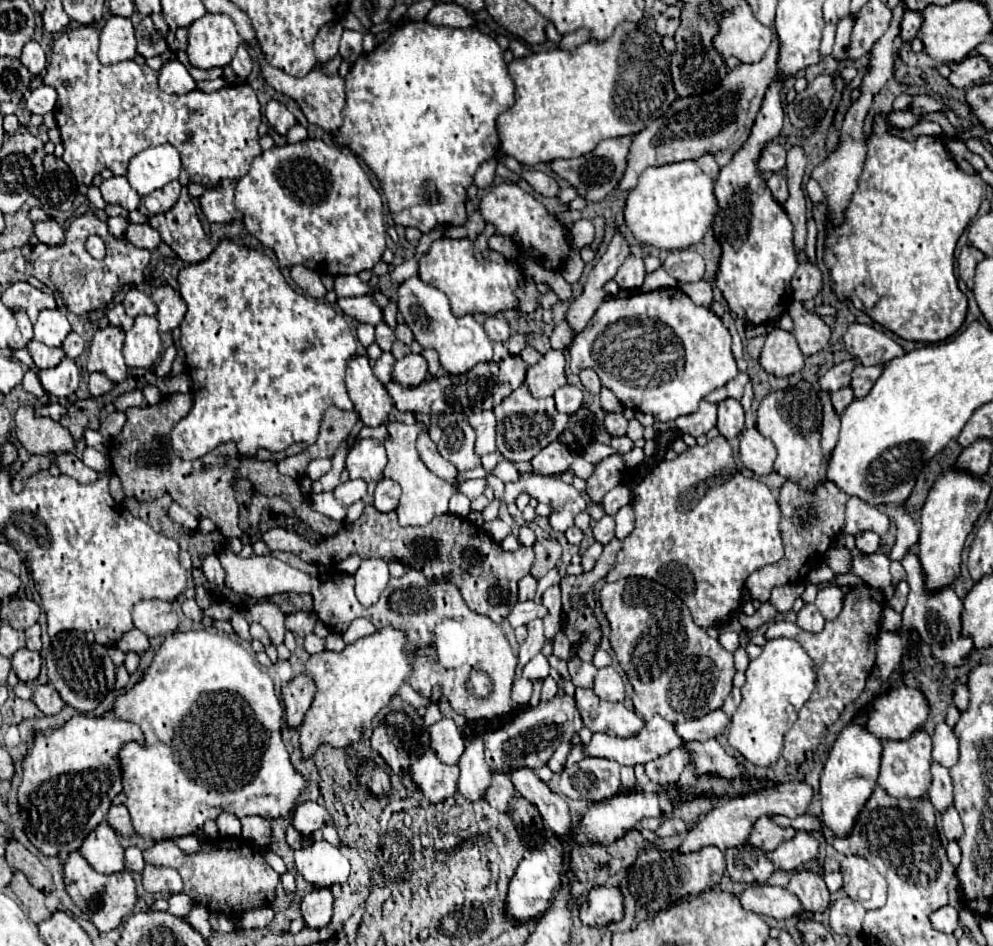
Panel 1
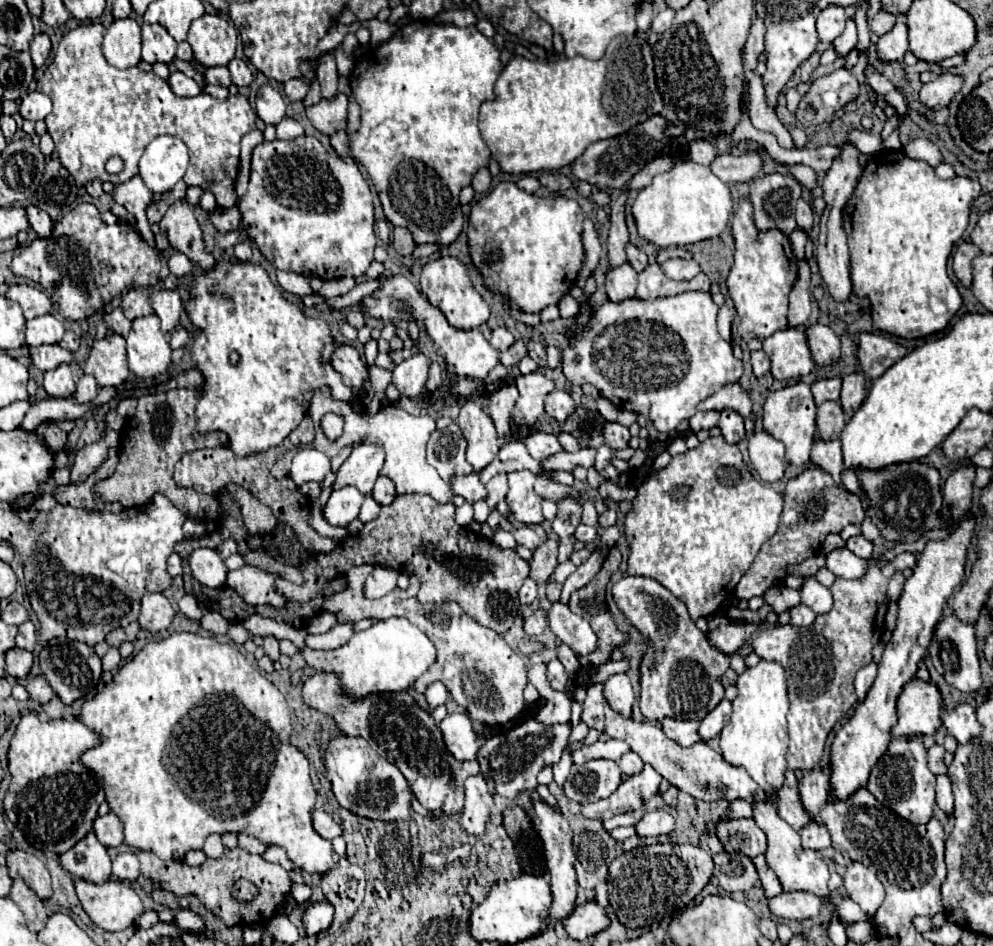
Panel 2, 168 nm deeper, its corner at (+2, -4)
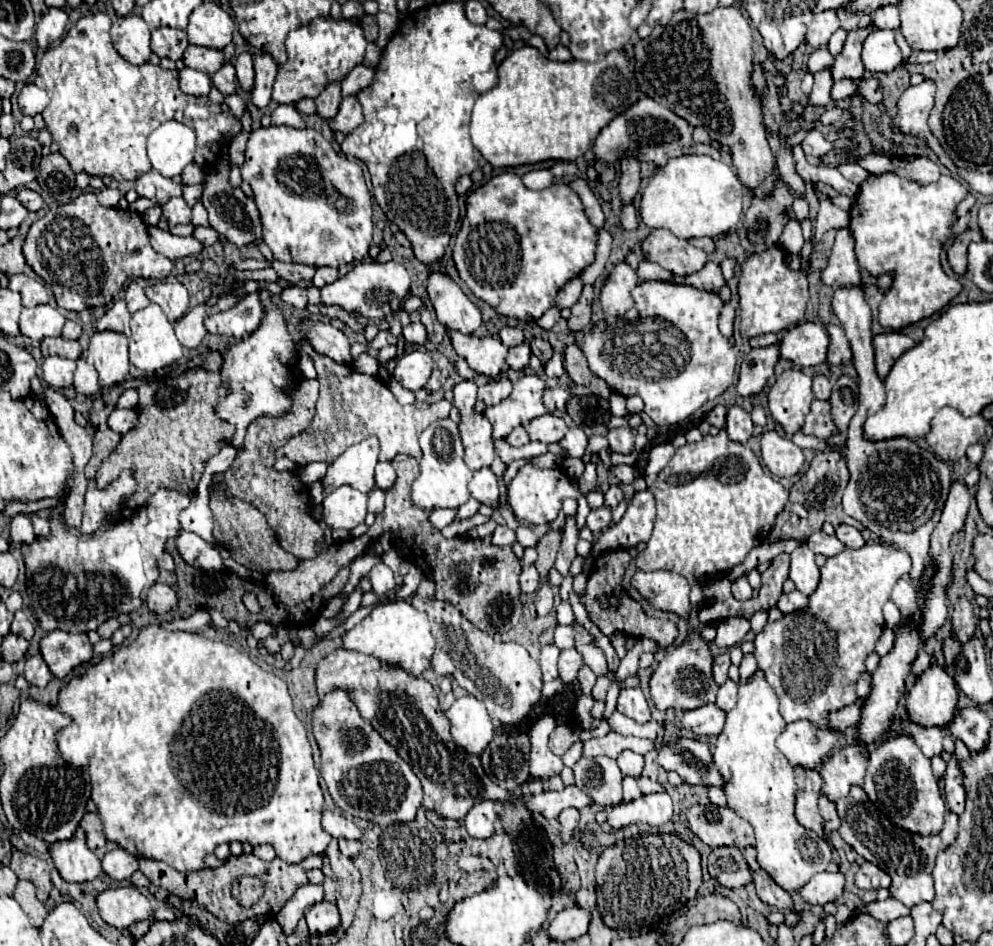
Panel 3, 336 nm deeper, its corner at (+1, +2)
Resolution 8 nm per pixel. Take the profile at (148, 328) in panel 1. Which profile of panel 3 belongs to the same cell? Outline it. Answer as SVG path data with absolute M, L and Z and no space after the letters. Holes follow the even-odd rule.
M149 304L147 308L135 312L131 316L131 336L129 336L129 360L139 370L155 372L163 366L173 364L183 356L183 346L175 336L173 324L167 320L165 312L159 308L159 304Z

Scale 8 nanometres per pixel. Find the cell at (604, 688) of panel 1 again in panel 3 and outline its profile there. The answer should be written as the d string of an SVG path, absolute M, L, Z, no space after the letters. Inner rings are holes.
M625 688L619 694L619 704L617 710L629 718L633 718L639 724L645 724L651 720L651 710L649 704L641 692L641 688Z

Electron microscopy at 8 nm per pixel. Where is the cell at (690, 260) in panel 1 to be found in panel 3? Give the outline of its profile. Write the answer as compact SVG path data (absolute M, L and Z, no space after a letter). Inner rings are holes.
M651 230L641 242L645 260L657 262L675 276L689 276L707 264L707 252L691 246L687 240L673 236L669 230Z

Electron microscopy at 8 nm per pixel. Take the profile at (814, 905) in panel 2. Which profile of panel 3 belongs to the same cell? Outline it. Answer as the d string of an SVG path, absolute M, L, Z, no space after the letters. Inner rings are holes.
M821 872L815 874L801 890L799 894L809 902L809 904L827 904L835 902L841 898L845 886L845 874L843 872Z

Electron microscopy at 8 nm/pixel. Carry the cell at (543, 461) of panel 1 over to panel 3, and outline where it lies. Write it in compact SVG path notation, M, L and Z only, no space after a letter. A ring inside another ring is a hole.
M543 414L543 416L537 416L533 418L533 422L529 422L525 426L527 434L531 440L539 440L543 444L551 444L551 442L559 442L565 432L567 432L567 424L563 418L559 416L553 416L553 414Z

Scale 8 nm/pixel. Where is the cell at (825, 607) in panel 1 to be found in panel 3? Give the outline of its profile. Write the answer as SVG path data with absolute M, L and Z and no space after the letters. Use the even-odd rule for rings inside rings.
M801 544L791 552L789 578L795 582L797 590L803 592L805 596L813 594L813 590L817 588L819 568L815 564L815 554L807 548L807 544Z

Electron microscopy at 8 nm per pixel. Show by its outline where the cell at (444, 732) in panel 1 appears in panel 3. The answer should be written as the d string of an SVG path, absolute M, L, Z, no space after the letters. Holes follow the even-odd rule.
M467 694L457 698L445 714L451 722L453 740L467 752L481 756L495 734L495 726L485 708L485 702Z

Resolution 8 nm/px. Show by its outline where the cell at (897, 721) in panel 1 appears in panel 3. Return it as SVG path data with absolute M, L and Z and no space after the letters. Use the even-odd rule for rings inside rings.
M931 664L905 694L905 710L915 724L945 728L957 706L957 684L937 664Z

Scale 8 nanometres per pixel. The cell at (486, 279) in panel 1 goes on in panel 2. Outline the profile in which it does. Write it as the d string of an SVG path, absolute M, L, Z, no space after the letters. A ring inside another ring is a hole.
M442 256L438 260L428 262L422 268L420 288L422 288L424 296L428 298L428 302L438 306L444 312L446 320L456 328L470 330L470 328L476 328L476 326L488 322L488 318L490 318L490 306L486 304L486 300L472 286L472 280L468 276L468 268L462 264L460 258Z

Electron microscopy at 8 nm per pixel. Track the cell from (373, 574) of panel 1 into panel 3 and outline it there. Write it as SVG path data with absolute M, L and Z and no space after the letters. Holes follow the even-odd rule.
M375 564L373 570L369 572L369 580L371 580L371 592L381 596L389 590L395 588L395 574L387 564Z

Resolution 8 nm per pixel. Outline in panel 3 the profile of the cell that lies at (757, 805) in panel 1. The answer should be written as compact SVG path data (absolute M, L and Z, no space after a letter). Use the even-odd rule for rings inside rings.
M849 744L829 756L819 768L823 776L823 794L829 800L845 798L851 786L863 786L865 770L869 764L869 752L863 744Z

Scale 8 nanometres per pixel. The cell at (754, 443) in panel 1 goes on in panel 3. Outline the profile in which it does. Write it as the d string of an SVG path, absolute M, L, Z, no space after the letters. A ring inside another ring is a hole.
M775 430L765 432L761 438L761 456L773 476L795 476L805 464L805 454L791 440L779 436Z

